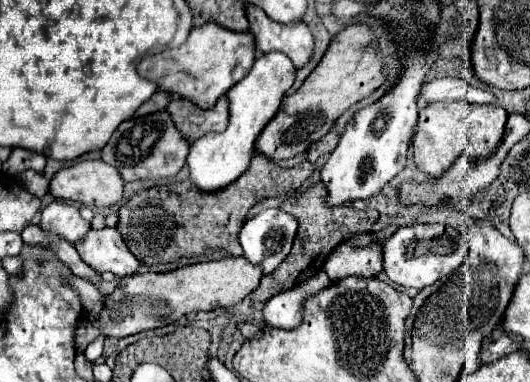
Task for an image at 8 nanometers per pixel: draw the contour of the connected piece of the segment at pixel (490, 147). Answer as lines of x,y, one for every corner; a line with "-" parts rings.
467,100
431,102
419,110
419,126
413,136
415,164
421,172
437,178
441,176
463,152
471,156
487,156
495,152
503,138
507,112
497,104
473,104

